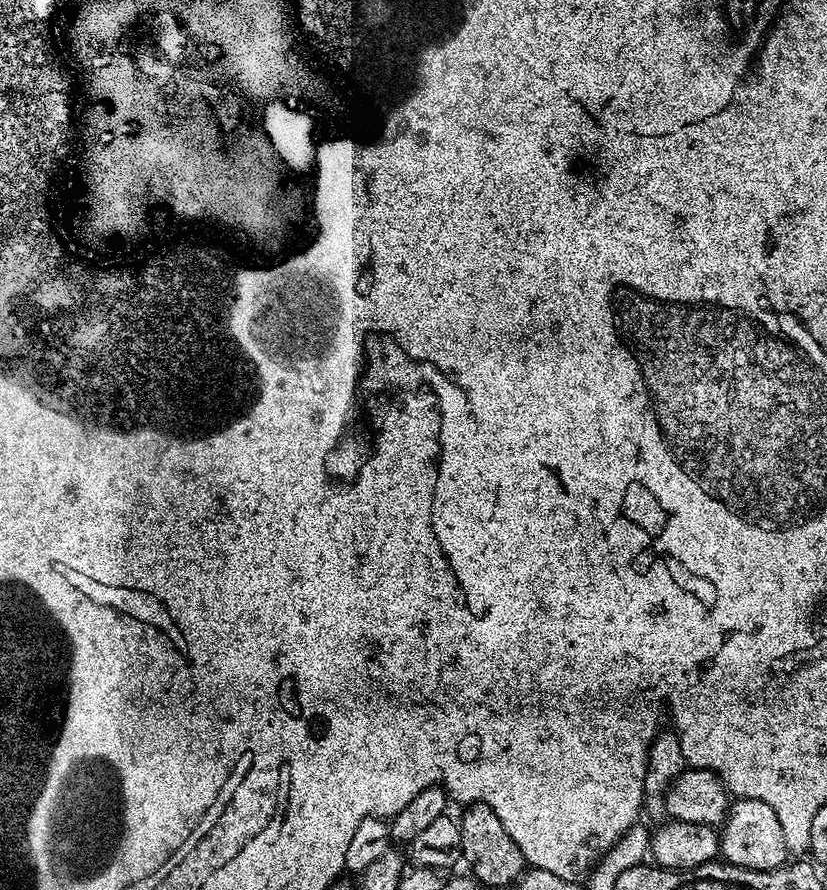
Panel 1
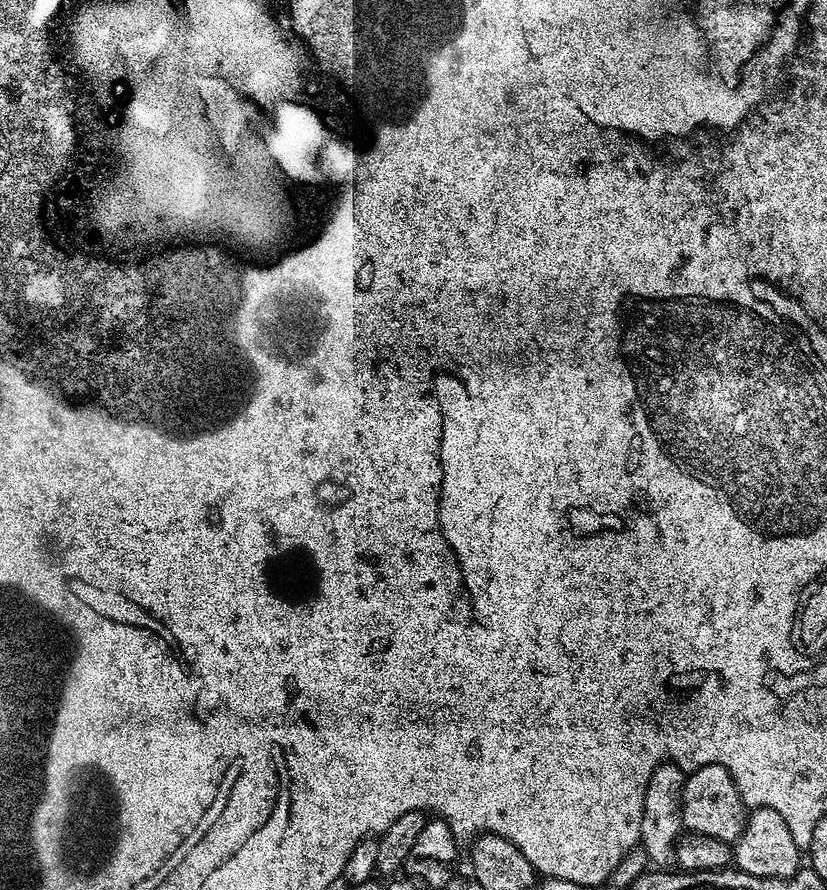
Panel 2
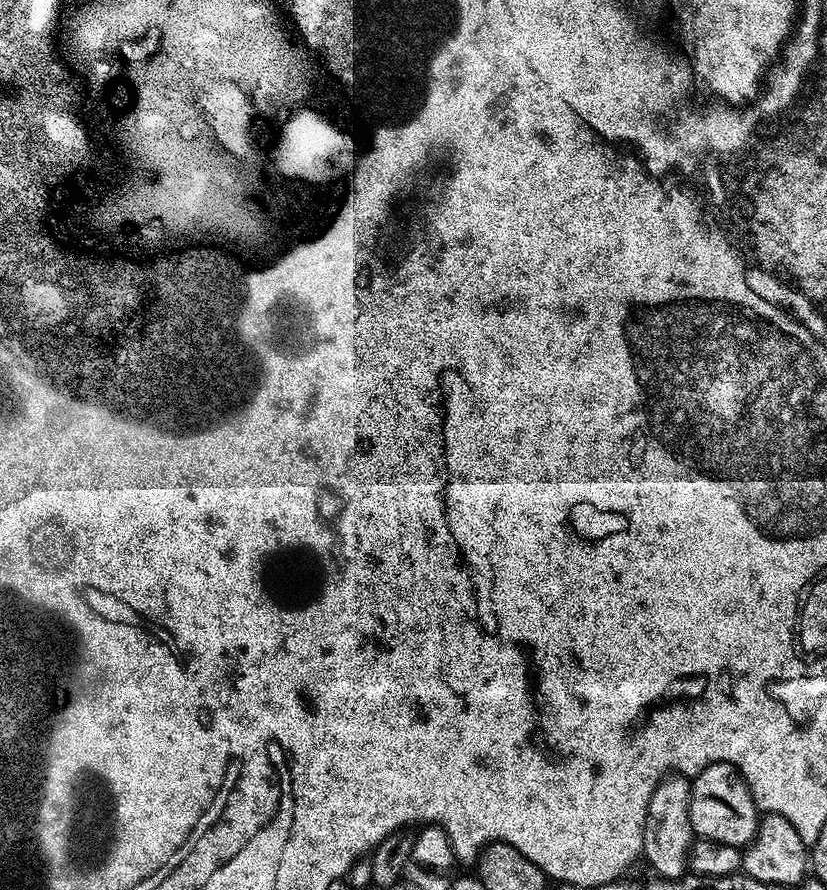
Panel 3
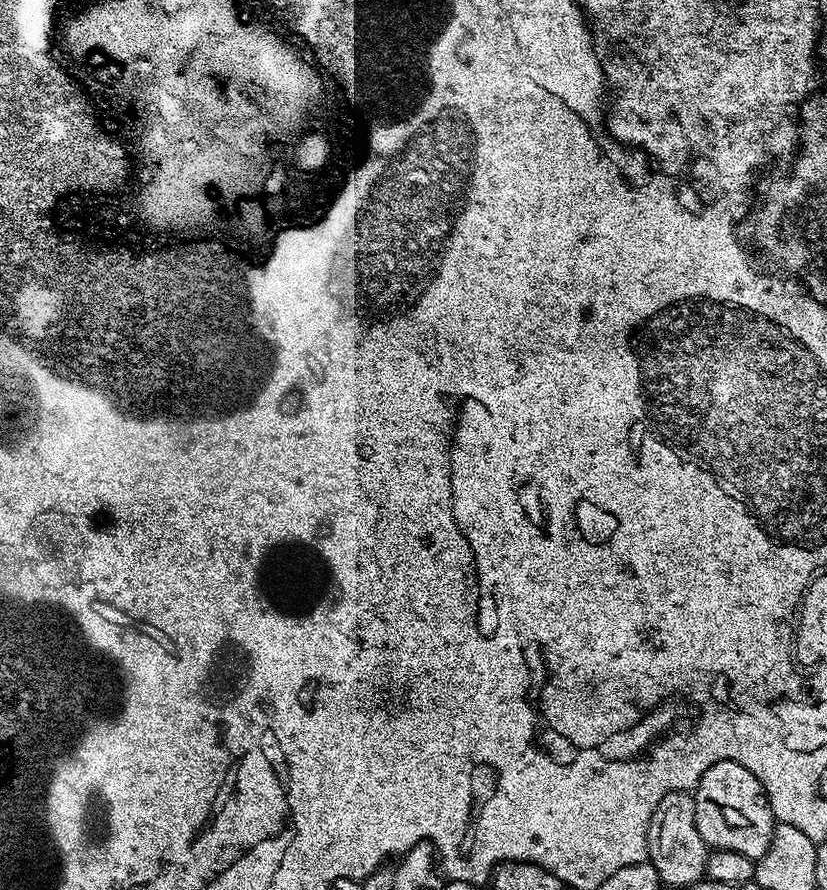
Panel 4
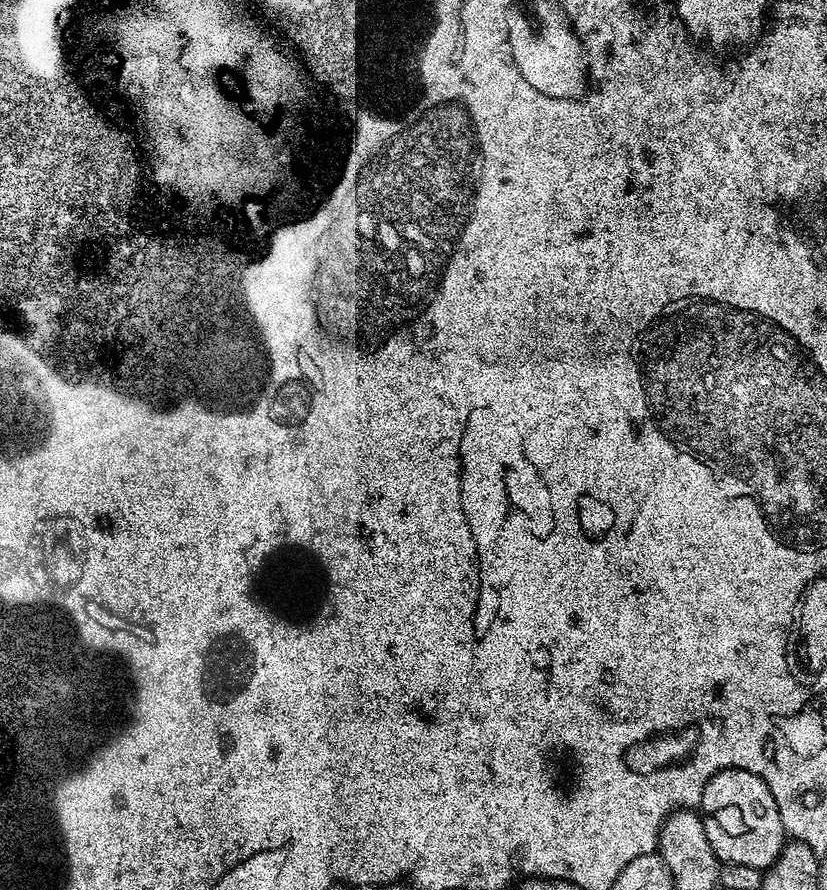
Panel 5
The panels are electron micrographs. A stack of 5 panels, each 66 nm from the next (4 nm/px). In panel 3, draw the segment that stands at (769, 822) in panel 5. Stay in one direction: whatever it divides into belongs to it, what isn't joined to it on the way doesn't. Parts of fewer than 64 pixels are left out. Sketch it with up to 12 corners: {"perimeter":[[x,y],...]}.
{"perimeter":[[718,762],[691,777],[701,840],[739,849],[760,829],[743,774]]}

